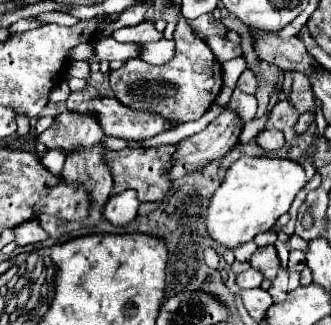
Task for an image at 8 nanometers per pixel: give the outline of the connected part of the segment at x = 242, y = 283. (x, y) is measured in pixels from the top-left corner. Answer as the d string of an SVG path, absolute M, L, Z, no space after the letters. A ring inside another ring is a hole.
M248 268L248 270L242 272L242 274L236 274L236 284L238 284L240 288L258 288L262 280L264 280L262 274L260 274L258 270L254 270L254 268Z

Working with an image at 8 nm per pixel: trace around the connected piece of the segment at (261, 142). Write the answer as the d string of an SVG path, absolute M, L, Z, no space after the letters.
M262 130L256 136L256 144L258 144L258 148L262 148L266 152L278 150L278 148L284 146L284 134L278 132L278 130Z

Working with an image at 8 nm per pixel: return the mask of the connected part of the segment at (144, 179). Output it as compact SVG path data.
M176 144L168 146L156 146L156 148L146 148L146 150L118 150L102 152L102 160L110 166L112 180L114 180L114 194L120 194L128 188L136 190L140 202L160 202L168 190L172 188L172 180L166 180L166 168L170 168L170 156L174 156Z

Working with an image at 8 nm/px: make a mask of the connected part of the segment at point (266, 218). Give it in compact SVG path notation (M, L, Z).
M242 156L226 170L226 176L220 188L212 194L206 210L206 232L208 236L224 246L238 248L240 244L250 242L256 234L268 232L274 222L288 212L294 196L304 188L306 174L298 162L278 160L278 158L252 158Z

